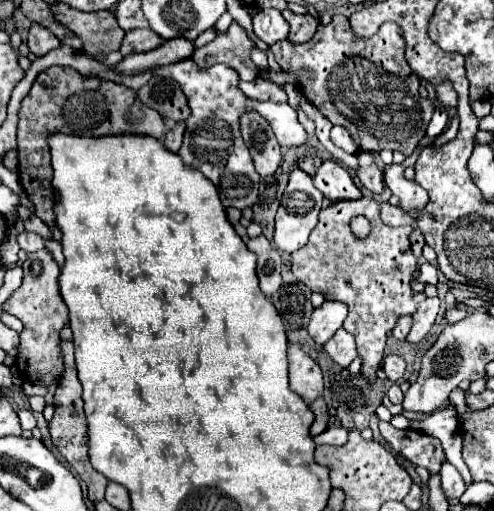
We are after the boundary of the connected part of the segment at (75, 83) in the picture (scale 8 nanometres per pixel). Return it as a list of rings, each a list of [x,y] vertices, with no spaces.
[[[50,67],[38,73],[30,93],[24,97],[18,113],[18,173],[24,191],[30,195],[36,215],[54,225],[54,187],[52,167],[46,137],[54,131],[74,135],[116,135],[116,133],[138,133],[162,139],[166,135],[166,123],[158,111],[138,103],[136,91],[126,85],[104,81],[98,77],[82,77],[72,67]]]

